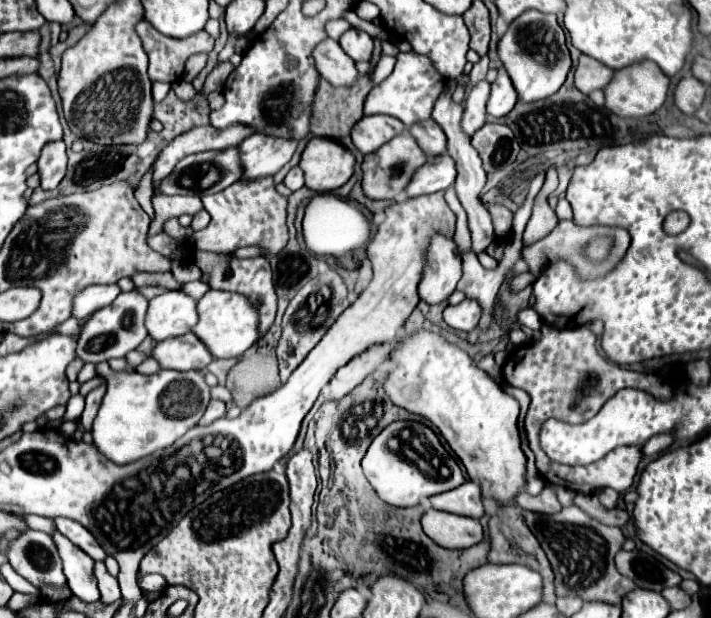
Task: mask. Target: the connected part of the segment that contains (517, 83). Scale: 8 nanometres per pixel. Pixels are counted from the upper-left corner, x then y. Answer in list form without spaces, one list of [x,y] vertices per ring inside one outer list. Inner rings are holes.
[[[526,10],[508,26],[508,32],[498,42],[498,56],[522,102],[536,102],[542,98],[550,98],[550,94],[562,88],[572,68],[564,30],[556,22],[556,16],[542,14],[538,10]]]

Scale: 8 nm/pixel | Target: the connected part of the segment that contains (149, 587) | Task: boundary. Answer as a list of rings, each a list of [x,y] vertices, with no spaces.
[[[138,574],[138,586],[144,592],[162,592],[168,584],[160,574]]]

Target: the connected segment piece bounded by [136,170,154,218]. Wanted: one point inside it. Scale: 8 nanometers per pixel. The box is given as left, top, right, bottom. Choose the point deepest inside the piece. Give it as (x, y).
(144, 193)

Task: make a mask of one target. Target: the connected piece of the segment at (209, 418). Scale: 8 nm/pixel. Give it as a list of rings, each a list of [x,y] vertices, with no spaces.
[[[210,400],[208,408],[206,408],[206,414],[202,416],[200,424],[202,424],[202,426],[206,426],[206,424],[210,424],[210,422],[214,422],[214,420],[222,418],[222,416],[224,416],[224,412],[226,412],[226,404],[224,404],[222,400]]]

